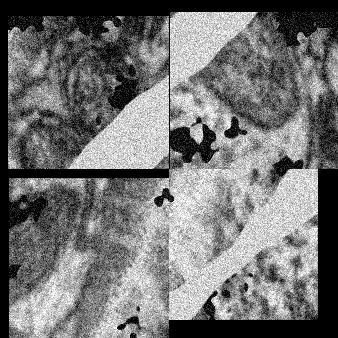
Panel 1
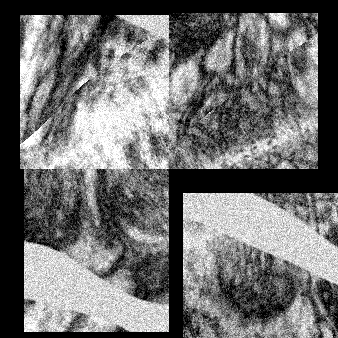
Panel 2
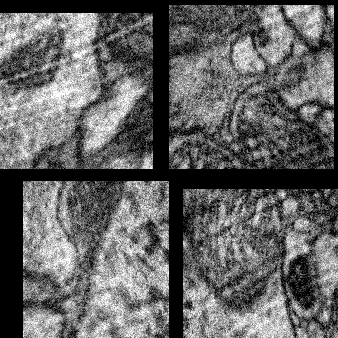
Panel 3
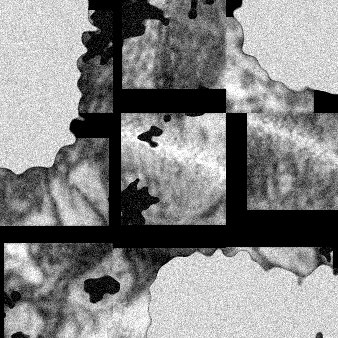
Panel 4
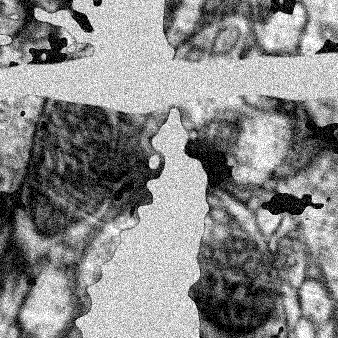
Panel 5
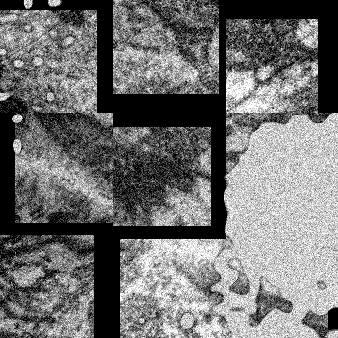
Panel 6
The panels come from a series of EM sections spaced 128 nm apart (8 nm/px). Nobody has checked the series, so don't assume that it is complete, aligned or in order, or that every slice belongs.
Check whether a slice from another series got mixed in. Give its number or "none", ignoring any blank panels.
6

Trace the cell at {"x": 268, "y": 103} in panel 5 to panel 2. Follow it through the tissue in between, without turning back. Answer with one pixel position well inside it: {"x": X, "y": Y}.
{"x": 222, "y": 55}

